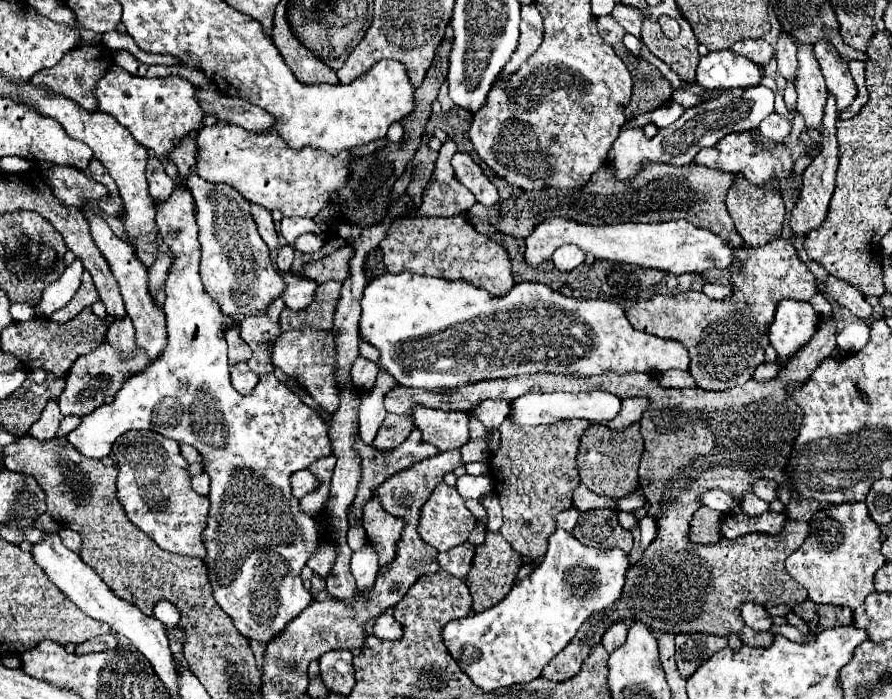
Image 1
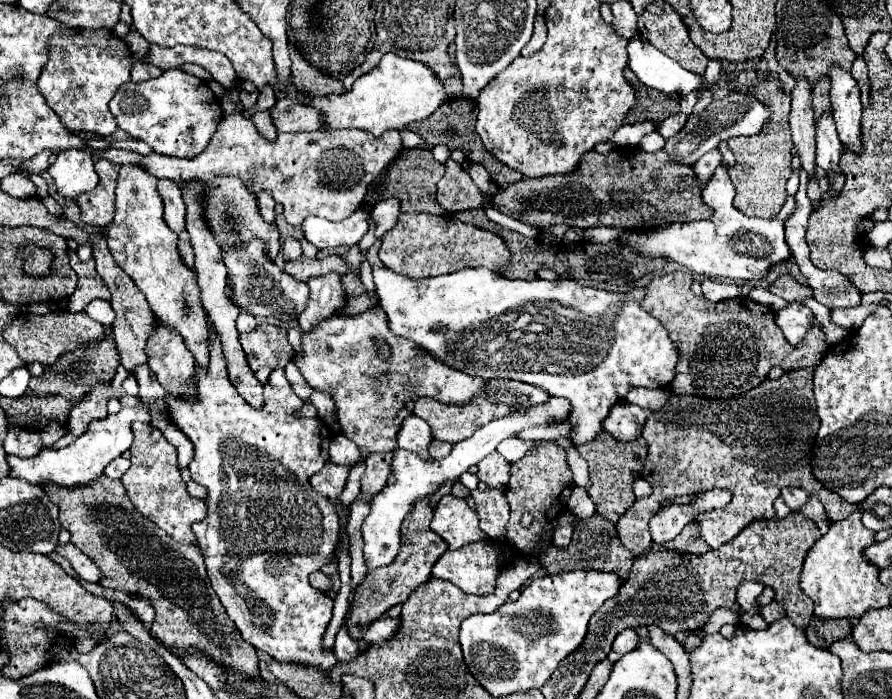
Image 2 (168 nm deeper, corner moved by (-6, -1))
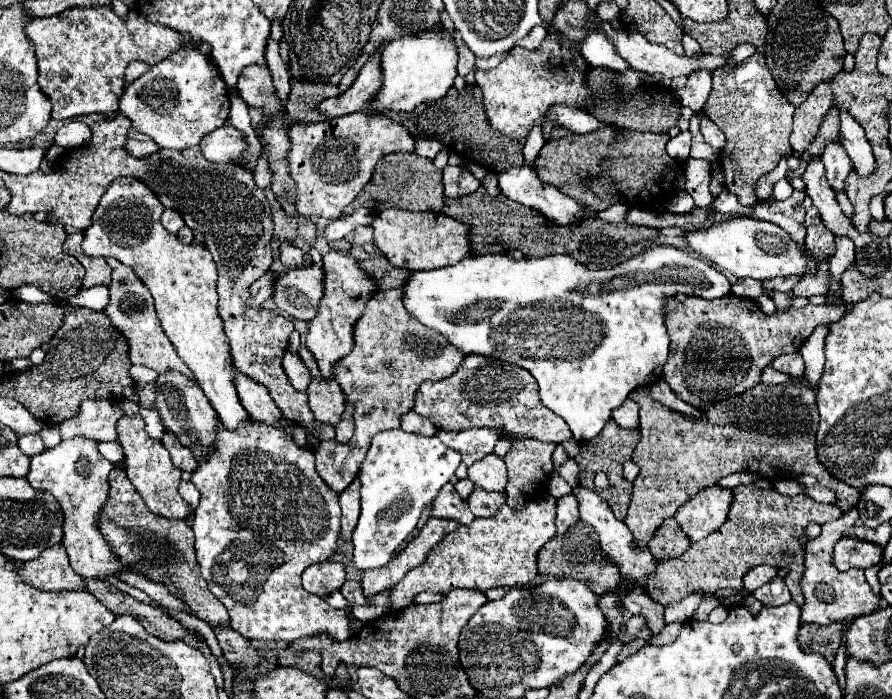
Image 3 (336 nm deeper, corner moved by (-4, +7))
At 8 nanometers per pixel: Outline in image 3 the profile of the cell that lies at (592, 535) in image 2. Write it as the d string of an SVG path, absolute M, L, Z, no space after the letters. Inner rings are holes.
M577 522L565 536L553 536L537 554L537 568L539 574L543 576L571 576L577 580L585 580L589 582L589 586L593 588L595 594L603 596L609 590L615 590L617 584L621 582L621 574L619 574L619 566L605 556L605 552L599 546L599 538L595 534L595 530L591 526L587 526L585 522Z

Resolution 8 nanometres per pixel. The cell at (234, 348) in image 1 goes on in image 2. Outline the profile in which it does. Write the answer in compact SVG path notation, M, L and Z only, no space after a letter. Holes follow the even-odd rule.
M249 312L239 314L239 318L237 318L237 330L239 332L251 332L255 326L257 326L257 322L255 322L253 314L249 314Z

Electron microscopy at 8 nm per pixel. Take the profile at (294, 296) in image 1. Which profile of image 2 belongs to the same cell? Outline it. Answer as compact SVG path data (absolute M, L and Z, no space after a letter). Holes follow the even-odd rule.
M337 272L311 278L307 284L311 288L311 296L307 308L299 316L299 326L303 332L311 332L317 326L317 322L331 318L345 304L345 288Z

